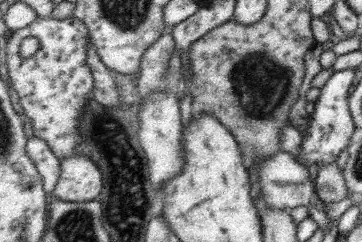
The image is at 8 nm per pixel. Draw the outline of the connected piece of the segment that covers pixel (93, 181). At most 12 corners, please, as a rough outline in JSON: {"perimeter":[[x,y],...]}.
{"perimeter":[[75,155],[62,160],[53,194],[63,201],[97,199],[99,165]]}

